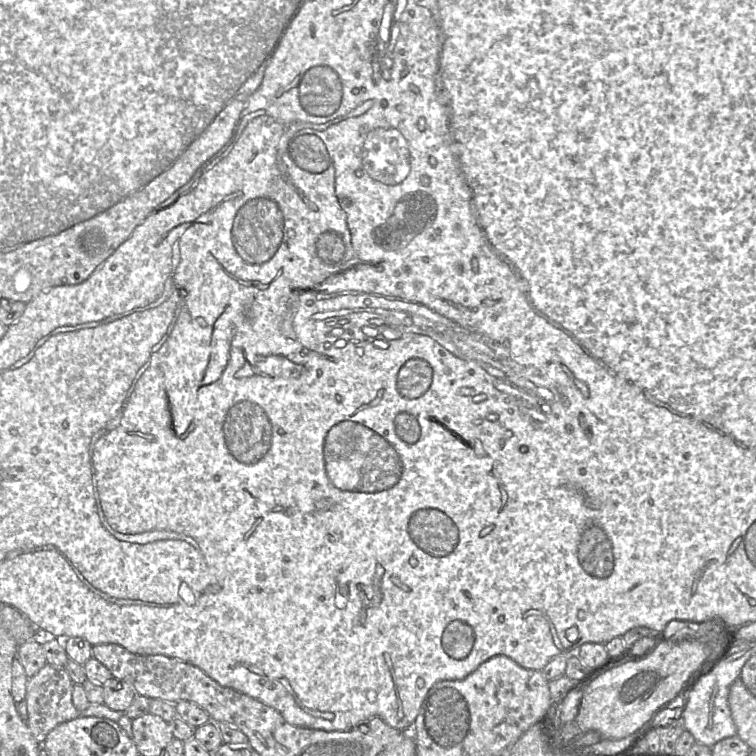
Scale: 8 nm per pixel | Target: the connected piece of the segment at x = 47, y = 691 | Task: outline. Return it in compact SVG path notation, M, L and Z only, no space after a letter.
M46 664L34 676L28 679L25 700L28 709L27 725L34 738L41 745L48 733L56 726L81 716L73 705L72 692L74 683L62 667Z

